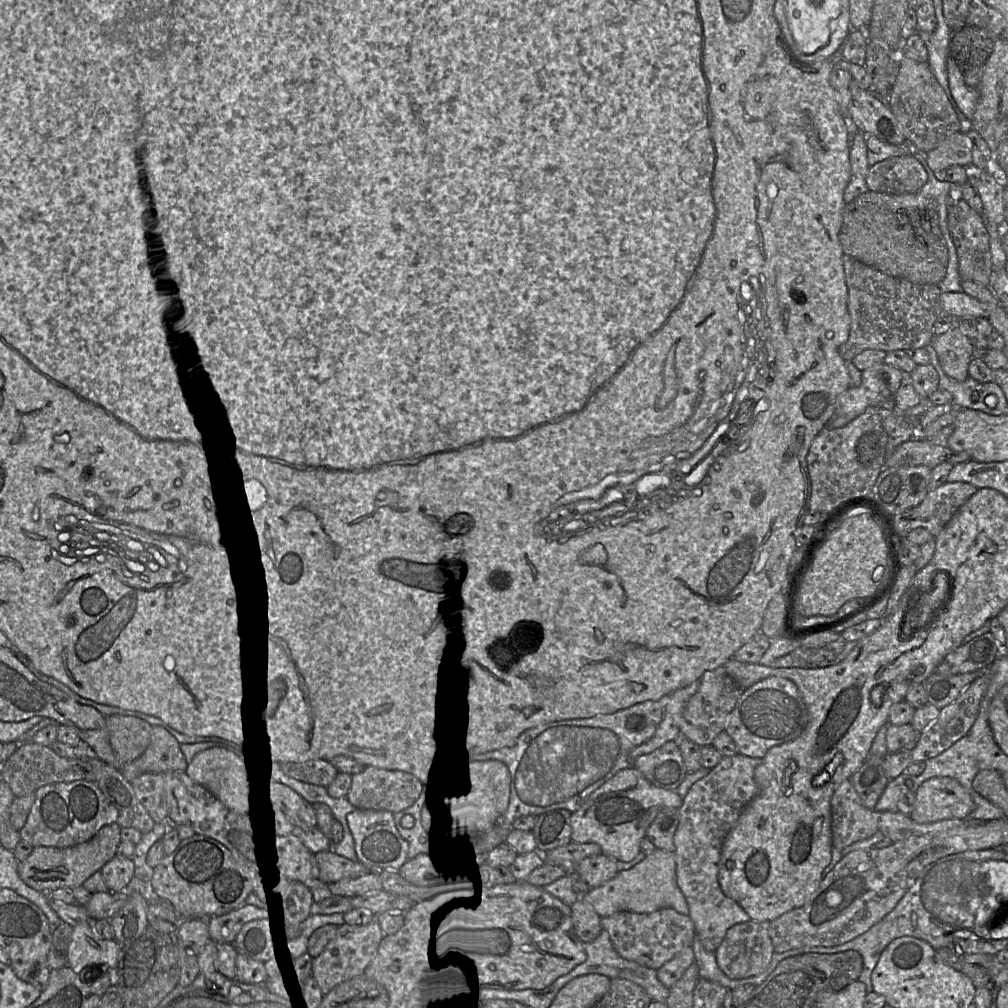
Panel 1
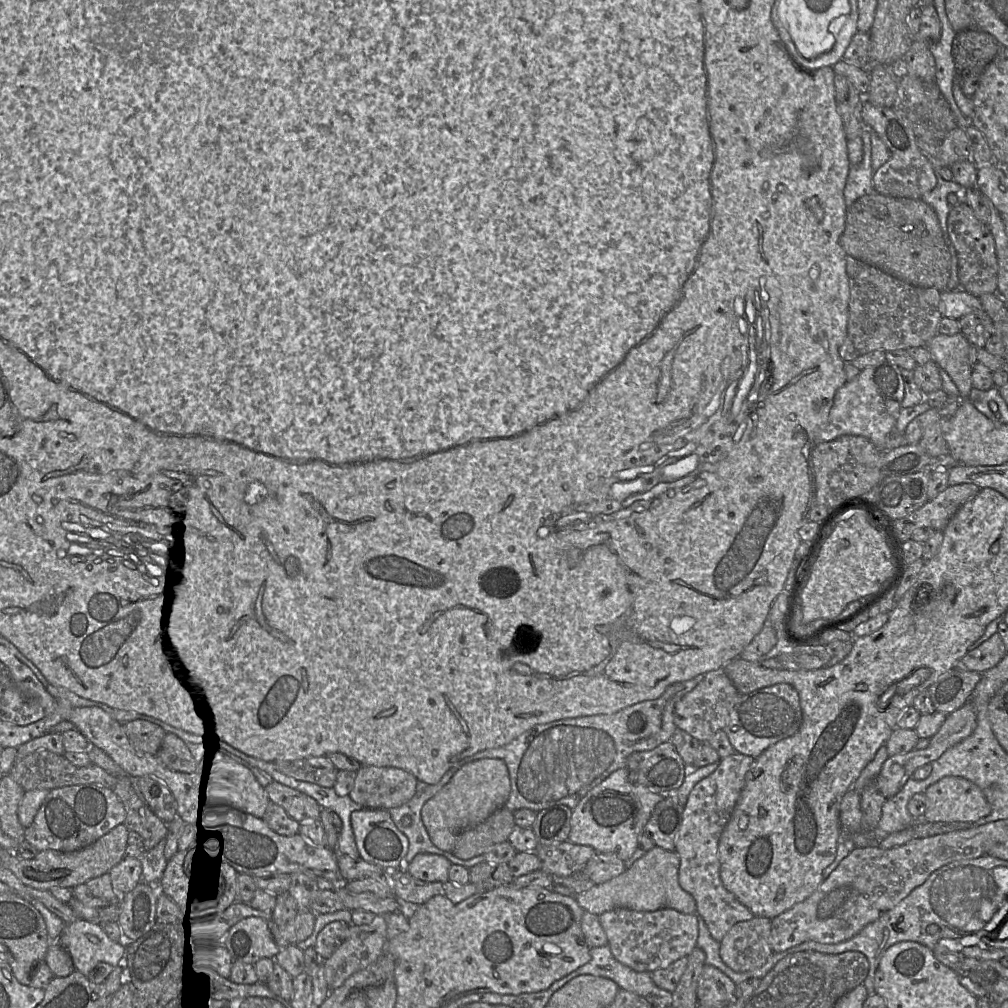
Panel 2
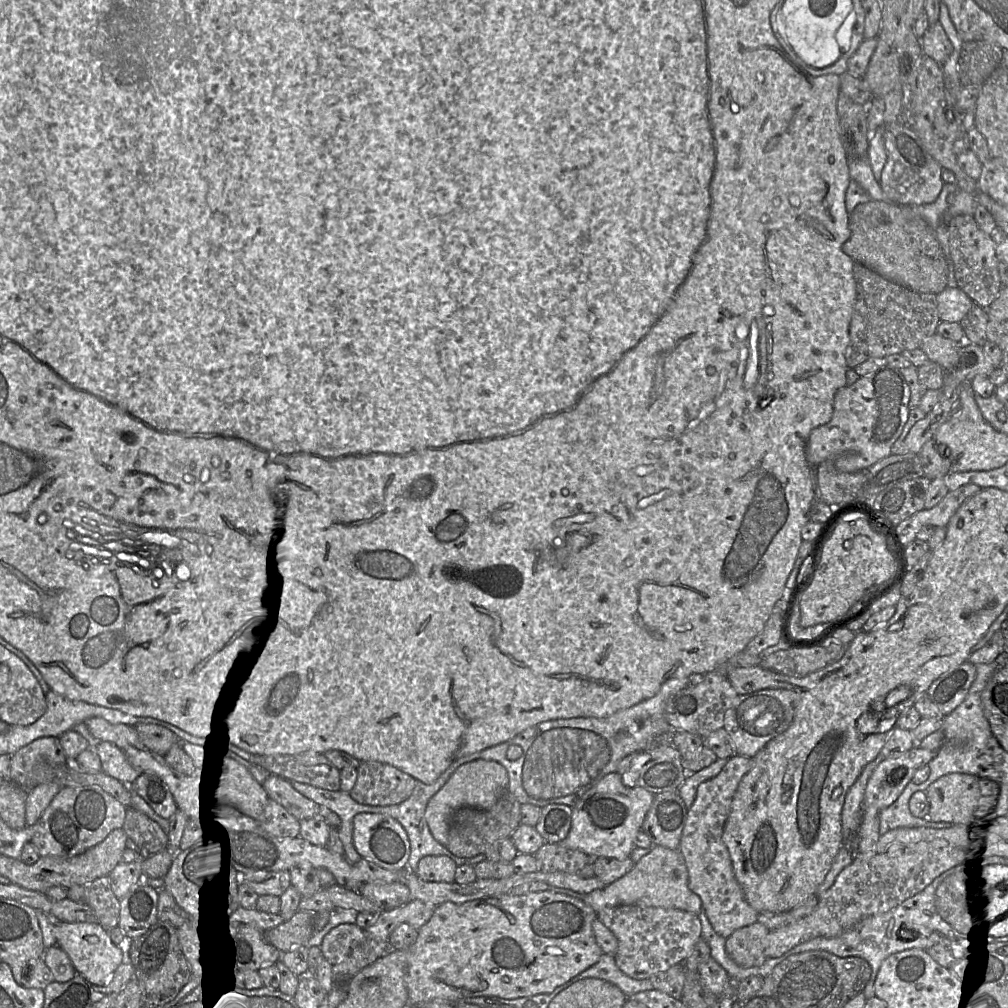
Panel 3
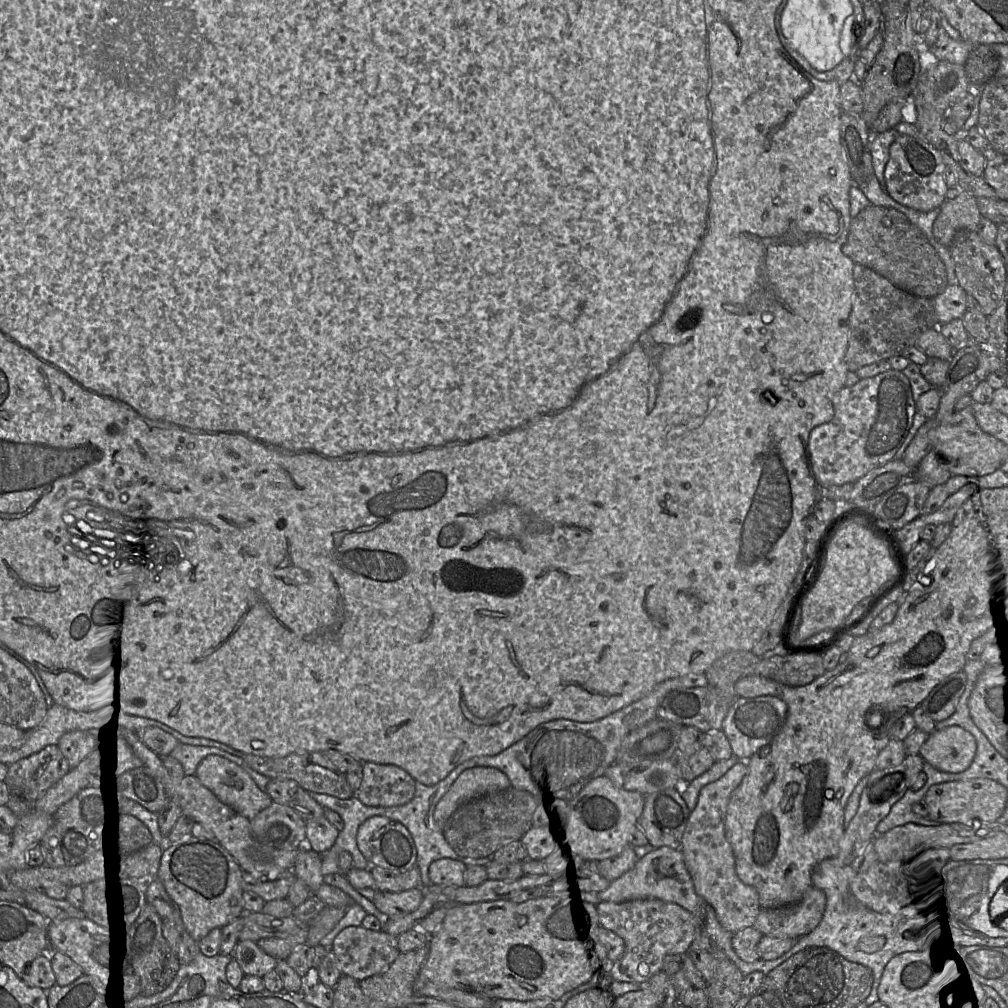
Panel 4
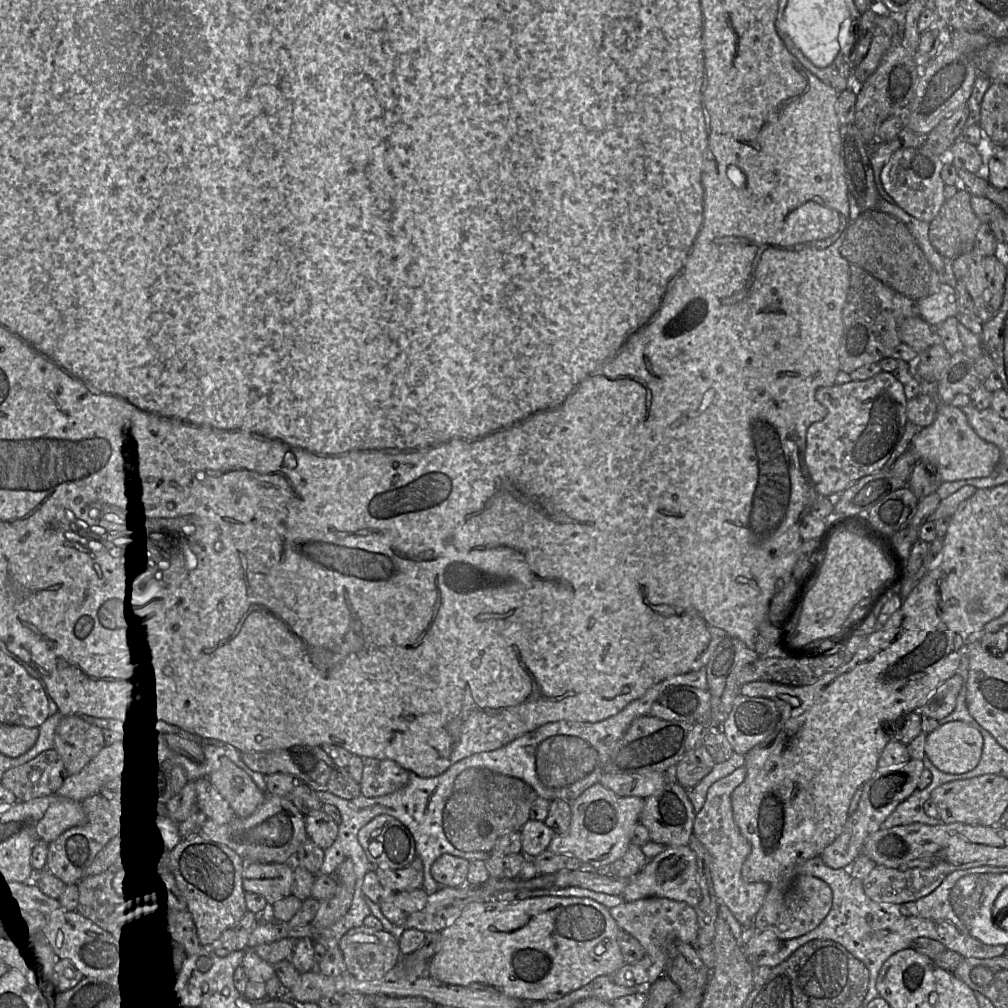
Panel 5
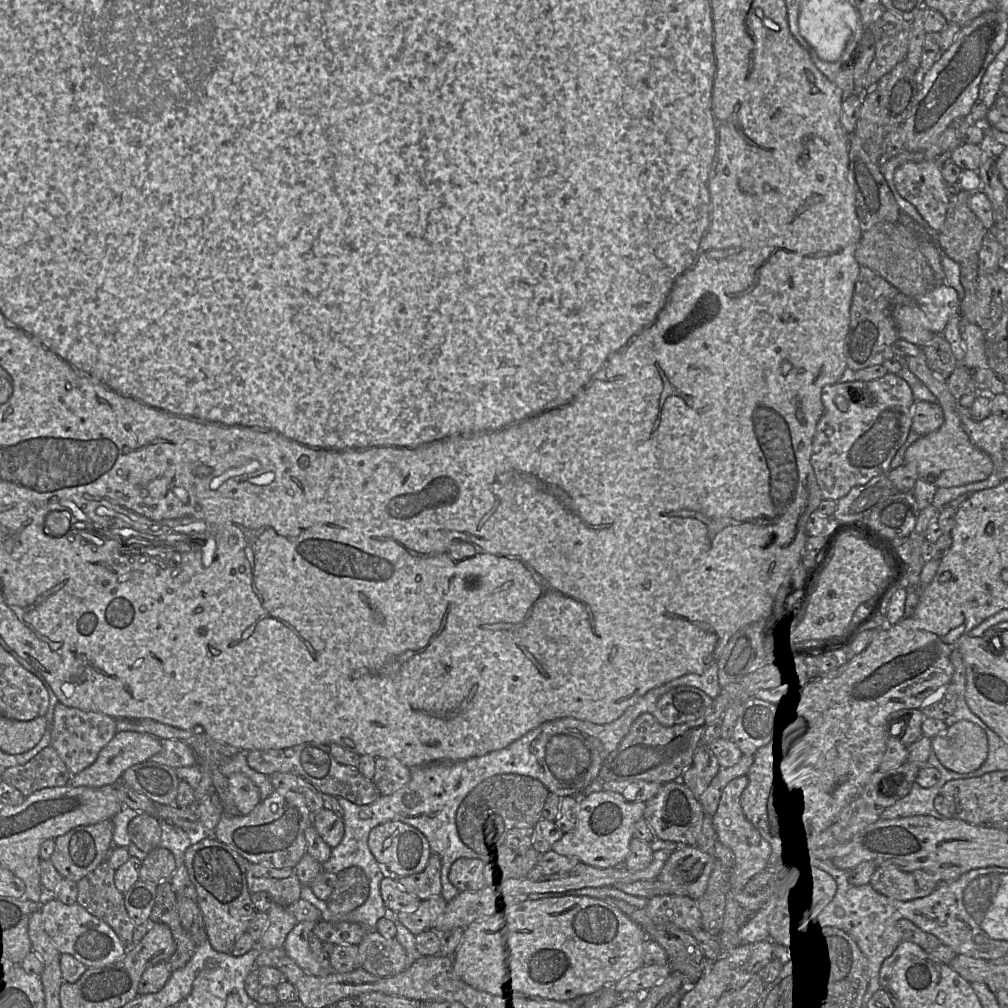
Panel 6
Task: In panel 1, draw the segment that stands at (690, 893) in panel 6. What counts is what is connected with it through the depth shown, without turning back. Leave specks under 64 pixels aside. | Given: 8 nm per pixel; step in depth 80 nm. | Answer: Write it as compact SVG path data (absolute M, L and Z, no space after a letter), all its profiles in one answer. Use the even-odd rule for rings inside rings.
M657 848L635 866L620 871L606 883L589 889L580 899L592 906L601 918L620 911L650 913L662 908L672 908L684 915L689 913L686 898L676 881L675 854Z

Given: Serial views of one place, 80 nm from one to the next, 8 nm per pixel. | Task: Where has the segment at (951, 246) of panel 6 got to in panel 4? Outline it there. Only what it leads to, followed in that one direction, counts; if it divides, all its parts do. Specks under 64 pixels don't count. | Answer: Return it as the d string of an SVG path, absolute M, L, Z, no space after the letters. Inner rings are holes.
M960 190L955 198L946 200L939 208L932 226L933 237L949 248L958 231L976 232L981 218L977 198Z

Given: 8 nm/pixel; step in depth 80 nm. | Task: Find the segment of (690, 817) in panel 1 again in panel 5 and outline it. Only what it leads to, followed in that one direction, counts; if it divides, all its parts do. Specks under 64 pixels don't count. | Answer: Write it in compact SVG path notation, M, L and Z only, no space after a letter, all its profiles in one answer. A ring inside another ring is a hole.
M745 765L714 782L708 789L702 809L696 813L693 835L711 855L711 878L714 892L722 905L725 905L735 919L744 927L751 927L763 905L769 885L764 882L747 883L741 875L742 865L751 852L751 844L737 826L732 809L732 793L747 774Z

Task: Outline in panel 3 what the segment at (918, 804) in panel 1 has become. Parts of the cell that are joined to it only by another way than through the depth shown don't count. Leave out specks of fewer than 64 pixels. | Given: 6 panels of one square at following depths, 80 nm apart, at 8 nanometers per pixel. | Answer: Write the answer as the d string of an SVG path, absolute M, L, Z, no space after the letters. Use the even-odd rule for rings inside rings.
M951 773L940 777L925 791L929 802L927 818L934 822L952 824L981 824L991 816L995 808L995 794L981 779L964 774Z

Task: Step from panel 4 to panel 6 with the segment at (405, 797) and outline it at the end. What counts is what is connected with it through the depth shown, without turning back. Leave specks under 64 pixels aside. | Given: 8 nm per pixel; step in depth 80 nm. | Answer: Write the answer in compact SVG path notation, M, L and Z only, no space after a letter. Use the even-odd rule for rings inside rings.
M376 757L372 778L380 795L389 795L402 788L410 780L410 770L395 757Z

